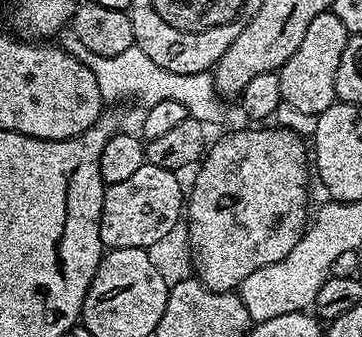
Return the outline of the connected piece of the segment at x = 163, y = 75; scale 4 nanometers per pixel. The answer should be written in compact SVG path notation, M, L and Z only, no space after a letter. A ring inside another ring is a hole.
M137 45L130 46L118 56L97 56L87 47L83 47L83 54L71 54L74 59L85 64L93 76L96 77L97 86L101 91L104 103L119 102L138 98L146 107L160 103L161 100L177 100L185 104L188 117L195 118L204 124L217 122L223 116L224 101L215 88L215 79L209 73L175 73L154 64L145 52Z

